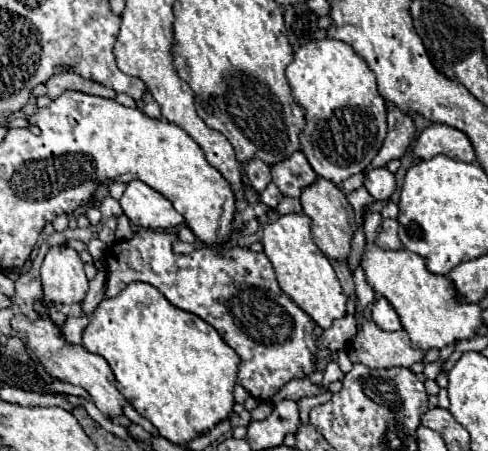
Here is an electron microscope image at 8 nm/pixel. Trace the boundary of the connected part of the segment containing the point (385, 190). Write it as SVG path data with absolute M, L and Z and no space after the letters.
M373 168L365 176L365 188L375 200L387 202L395 190L395 176L387 168Z

